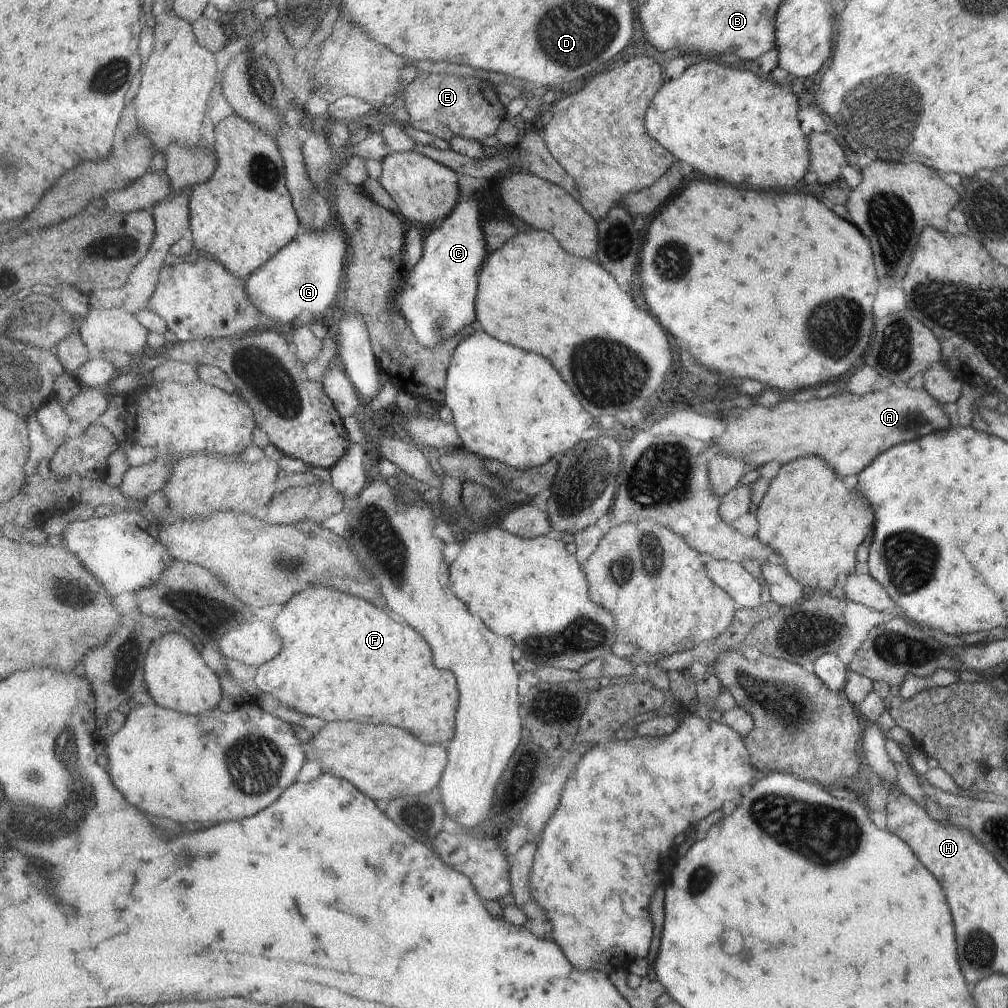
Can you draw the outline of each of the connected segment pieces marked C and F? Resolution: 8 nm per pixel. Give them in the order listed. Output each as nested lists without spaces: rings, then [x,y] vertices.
[[[481,196],[465,197],[459,200],[457,208],[449,217],[436,227],[435,230],[423,236],[422,255],[419,261],[407,270],[406,282],[402,284],[399,298],[397,299],[398,308],[411,324],[411,330],[415,332],[421,344],[435,348],[437,344],[458,336],[463,332],[463,328],[470,327],[478,321],[476,316],[476,300],[480,286],[480,272],[483,263],[486,262],[490,254],[488,244],[485,242],[481,222],[479,222],[478,202]]]
[[[311,586],[295,594],[273,625],[283,636],[283,652],[258,668],[252,683],[257,690],[275,696],[297,712],[327,723],[355,720],[365,725],[389,724],[413,732],[423,744],[443,745],[455,736],[455,714],[460,704],[455,674],[451,670],[439,670],[433,664],[431,646],[415,628],[393,620],[385,610],[363,598],[325,586]]]

